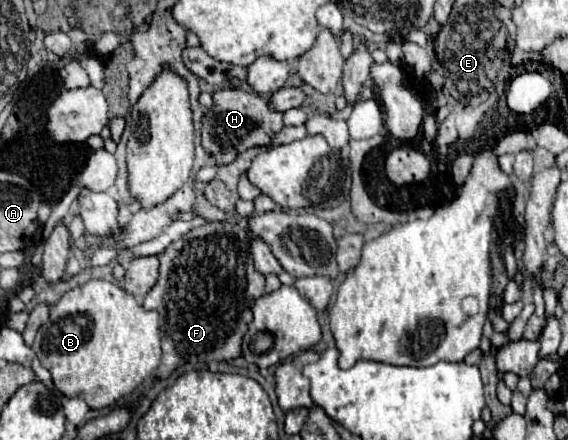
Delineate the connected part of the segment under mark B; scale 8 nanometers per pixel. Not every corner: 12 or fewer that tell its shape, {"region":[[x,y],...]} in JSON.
{"region":[[105,280],[69,290],[33,350],[99,410],[161,362],[159,314]]}

